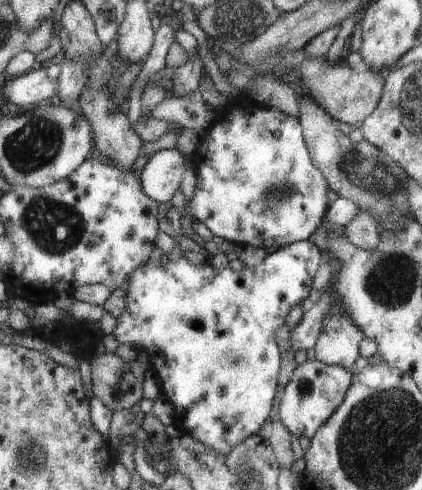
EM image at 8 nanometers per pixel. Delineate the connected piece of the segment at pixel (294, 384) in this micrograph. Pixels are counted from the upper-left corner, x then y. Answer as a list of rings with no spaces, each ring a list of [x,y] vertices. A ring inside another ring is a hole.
[[[307,359],[294,369],[292,378],[284,388],[277,418],[294,436],[312,439],[317,430],[326,424],[330,415],[344,402],[352,380],[353,374],[343,366]]]

